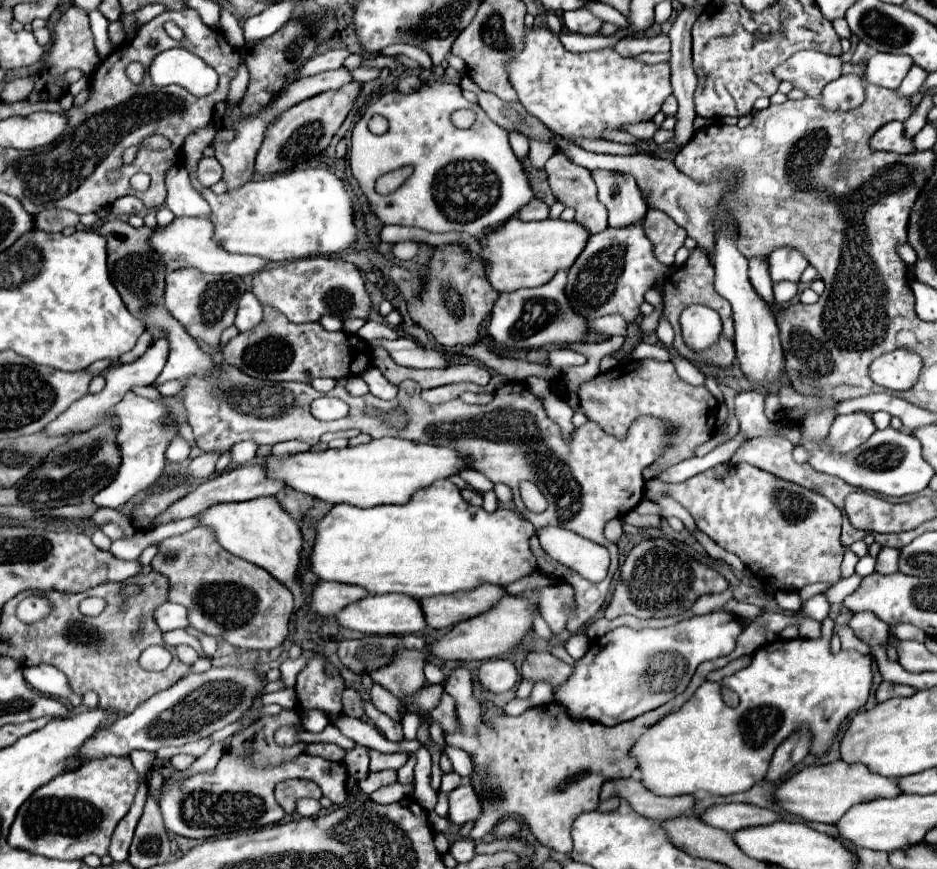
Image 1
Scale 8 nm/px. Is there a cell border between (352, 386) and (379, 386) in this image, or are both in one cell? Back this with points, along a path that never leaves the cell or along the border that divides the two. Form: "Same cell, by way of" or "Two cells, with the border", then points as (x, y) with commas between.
Two cells, with the border (361, 376), (361, 378), (363, 378), (363, 380), (368, 384), (369, 393)

